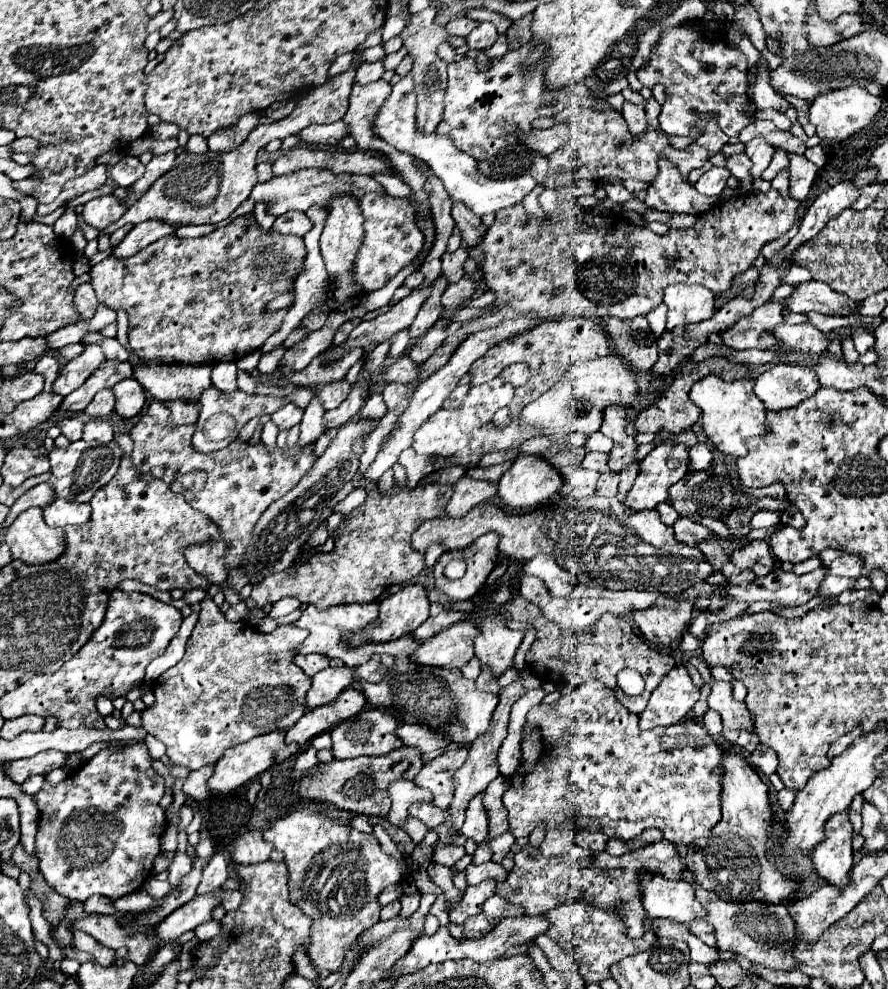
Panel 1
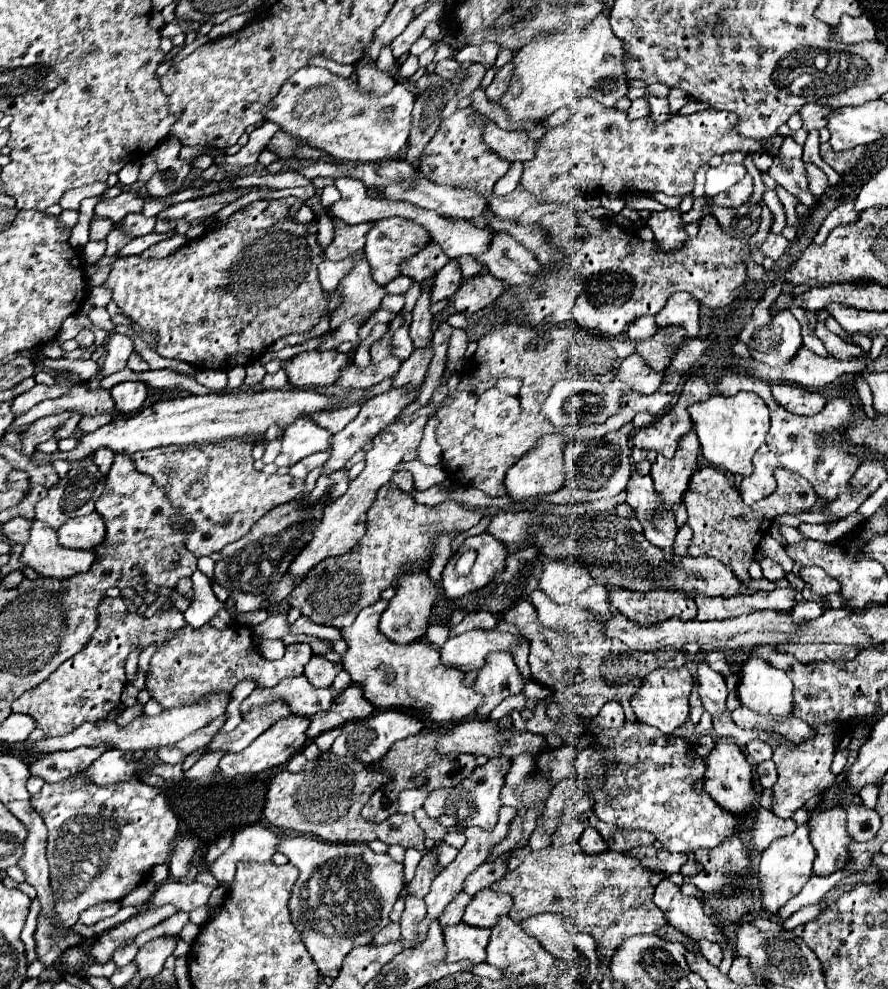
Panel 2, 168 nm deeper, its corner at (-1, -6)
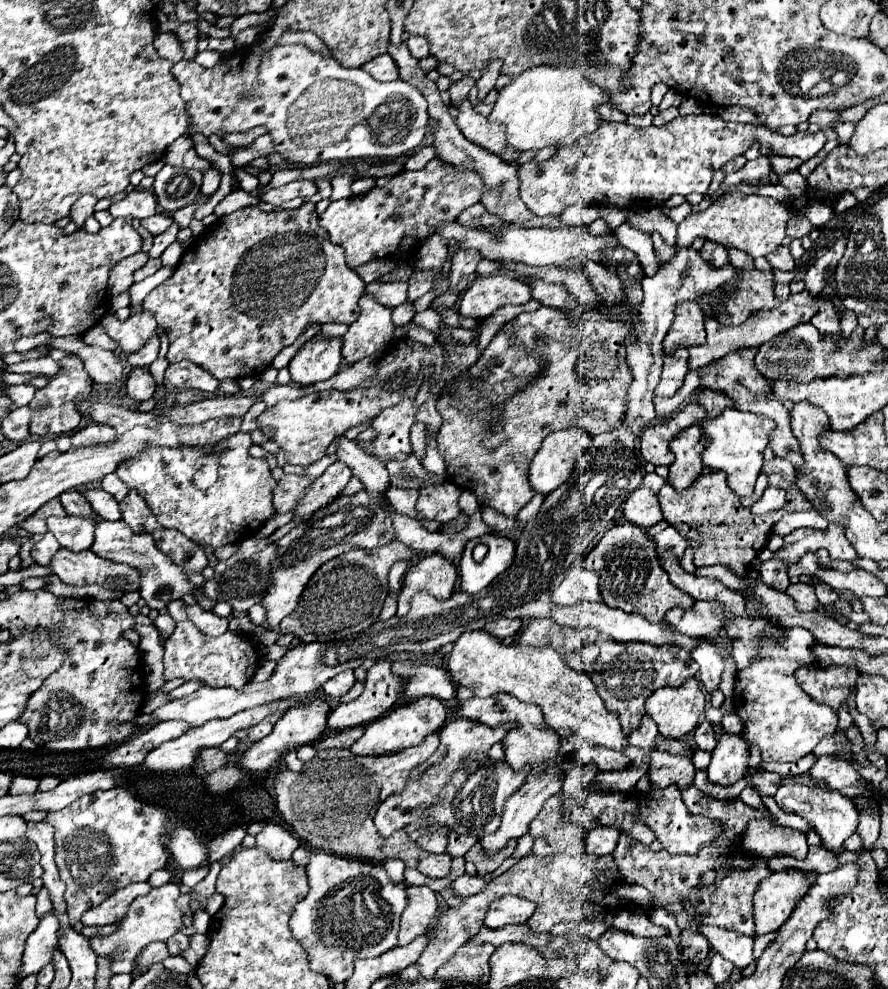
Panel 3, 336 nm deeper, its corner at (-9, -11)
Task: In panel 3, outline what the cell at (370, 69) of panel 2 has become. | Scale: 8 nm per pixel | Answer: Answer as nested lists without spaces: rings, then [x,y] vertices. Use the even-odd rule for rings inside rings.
[[[381,54],[381,56],[373,58],[373,60],[369,60],[367,64],[363,64],[363,70],[369,72],[379,82],[389,82],[389,80],[397,80],[399,78],[397,64],[389,54]]]

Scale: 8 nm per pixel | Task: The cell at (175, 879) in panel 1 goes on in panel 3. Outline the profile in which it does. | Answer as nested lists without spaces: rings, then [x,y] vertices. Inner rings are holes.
[[[175,826],[173,834],[169,836],[167,848],[169,848],[173,860],[183,870],[199,868],[207,860],[207,848],[205,848],[205,844],[195,836],[193,830],[189,830],[185,826]]]

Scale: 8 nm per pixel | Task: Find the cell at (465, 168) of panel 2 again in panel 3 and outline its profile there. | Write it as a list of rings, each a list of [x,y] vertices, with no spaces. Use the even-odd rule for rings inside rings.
[[[435,156],[423,170],[401,170],[383,188],[373,188],[359,198],[341,198],[329,204],[321,214],[321,228],[329,232],[333,244],[345,248],[345,260],[349,268],[357,268],[375,258],[387,258],[395,252],[415,250],[417,240],[425,240],[433,234],[427,226],[429,218],[443,222],[455,220],[457,214],[469,204],[477,204],[485,192],[481,176],[473,170],[461,170],[447,166]]]

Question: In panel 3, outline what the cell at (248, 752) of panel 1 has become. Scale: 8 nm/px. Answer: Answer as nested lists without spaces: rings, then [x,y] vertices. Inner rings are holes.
[[[307,698],[305,702],[301,702],[295,708],[289,708],[283,718],[275,724],[273,732],[269,736],[265,736],[261,742],[255,742],[251,748],[247,748],[241,758],[239,764],[243,770],[251,770],[251,772],[265,772],[269,768],[273,768],[287,752],[297,750],[305,744],[315,744],[327,728],[327,714],[329,714],[329,704],[323,702],[321,698]]]

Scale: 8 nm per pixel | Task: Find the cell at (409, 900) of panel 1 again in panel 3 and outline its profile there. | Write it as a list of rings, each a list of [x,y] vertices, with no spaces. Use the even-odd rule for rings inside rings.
[[[427,884],[409,886],[407,894],[409,894],[409,906],[403,910],[401,916],[399,946],[405,946],[417,936],[421,936],[431,924],[433,916],[437,914],[437,894]]]

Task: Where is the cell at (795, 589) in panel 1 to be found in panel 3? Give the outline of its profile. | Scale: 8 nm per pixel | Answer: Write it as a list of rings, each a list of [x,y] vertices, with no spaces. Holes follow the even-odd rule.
[[[697,600],[691,608],[681,610],[673,608],[667,612],[665,622],[669,622],[675,630],[687,636],[717,636],[721,632],[721,624],[725,624],[725,614],[721,604],[717,602],[701,602]]]

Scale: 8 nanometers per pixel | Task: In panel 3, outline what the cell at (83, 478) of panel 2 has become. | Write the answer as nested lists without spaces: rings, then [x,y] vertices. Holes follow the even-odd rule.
[[[49,516],[47,520],[49,532],[57,538],[57,542],[73,552],[89,550],[93,544],[93,530],[95,522],[91,516]]]

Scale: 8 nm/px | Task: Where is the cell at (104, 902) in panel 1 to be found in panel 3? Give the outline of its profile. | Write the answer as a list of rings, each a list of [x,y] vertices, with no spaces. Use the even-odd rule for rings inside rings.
[[[135,882],[135,884],[129,884],[127,888],[123,890],[117,890],[113,896],[109,896],[107,900],[103,900],[99,906],[87,910],[81,918],[81,922],[85,926],[103,926],[103,924],[115,924],[117,920],[121,920],[131,902],[141,896],[141,894],[147,894],[151,890],[151,884],[149,882]]]

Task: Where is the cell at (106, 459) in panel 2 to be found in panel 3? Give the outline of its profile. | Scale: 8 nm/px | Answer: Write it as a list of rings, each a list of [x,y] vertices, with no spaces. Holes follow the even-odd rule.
[[[115,472],[103,478],[101,488],[103,488],[105,492],[109,492],[111,496],[115,496],[115,498],[117,498],[117,502],[121,502],[121,500],[127,496],[127,492],[129,492],[127,484],[125,484],[125,482],[121,482],[121,480],[119,480],[119,476],[117,476]]]

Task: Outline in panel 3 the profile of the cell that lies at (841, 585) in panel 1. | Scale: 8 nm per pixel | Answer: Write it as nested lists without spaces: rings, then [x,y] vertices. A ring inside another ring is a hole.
[[[791,628],[783,642],[761,640],[761,658],[753,666],[735,674],[735,712],[743,722],[749,740],[759,746],[763,758],[795,762],[817,746],[817,742],[837,730],[837,714],[827,706],[807,696],[795,682],[793,672],[813,660],[809,646],[815,642],[807,628]]]

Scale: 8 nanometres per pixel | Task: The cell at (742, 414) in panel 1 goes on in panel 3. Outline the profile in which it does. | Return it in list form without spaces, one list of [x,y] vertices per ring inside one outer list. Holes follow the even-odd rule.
[[[735,408],[723,410],[717,418],[703,420],[701,424],[703,430],[703,464],[713,470],[723,470],[727,474],[729,486],[739,494],[739,496],[751,496],[755,480],[761,472],[763,466],[763,450],[769,444],[769,434],[777,426],[775,420],[763,418],[753,412],[741,412]]]

